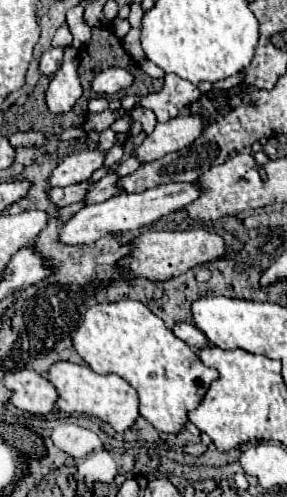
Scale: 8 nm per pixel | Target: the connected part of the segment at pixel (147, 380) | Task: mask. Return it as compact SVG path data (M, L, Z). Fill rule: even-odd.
M140 301L98 303L90 307L78 325L72 347L96 373L116 373L126 379L140 397L140 415L164 433L178 433L186 413L202 401L218 371L202 365L198 355Z

